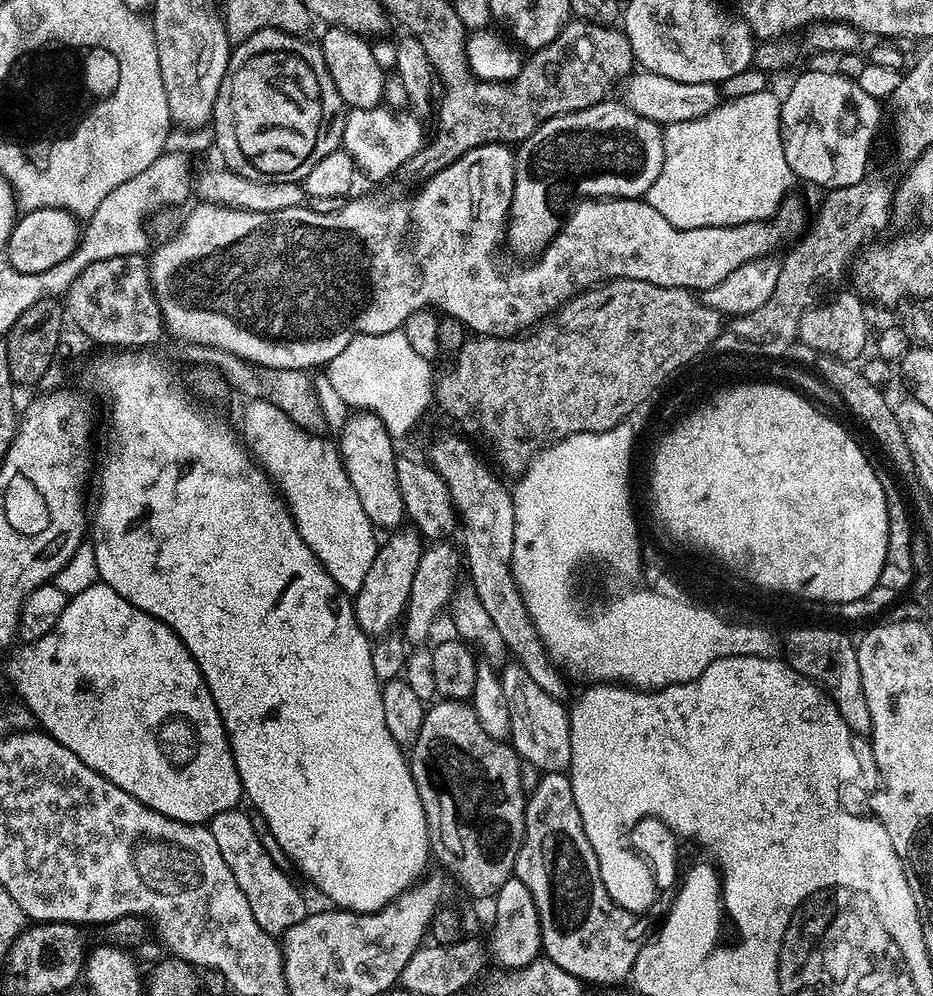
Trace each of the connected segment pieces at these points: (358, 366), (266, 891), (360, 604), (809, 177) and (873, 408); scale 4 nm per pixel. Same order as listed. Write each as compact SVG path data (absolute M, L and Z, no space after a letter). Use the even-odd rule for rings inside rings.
M403 329L382 335L356 335L325 365L333 389L351 409L370 411L382 418L394 440L404 437L434 400L434 371L410 345Z
M234 807L220 814L214 814L214 818L210 821L214 842L218 842L218 850L222 850L222 858L226 858L226 866L230 866L230 874L234 874L234 882L242 886L242 894L246 894L246 902L250 902L250 910L254 910L254 919L258 921L258 926L262 926L262 930L266 930L271 936L279 937L286 930L290 930L290 926L307 918L310 907L308 908L307 902L304 901L303 894L296 889L295 882L287 876L289 873L275 865L274 860L266 854L265 847L254 834L249 813L240 811L239 807Z
M396 530L391 533L388 541L381 543L374 554L374 562L370 562L370 570L366 573L366 582L354 593L354 607L356 621L360 629L369 638L383 638L393 631L392 626L403 617L404 609L408 606L410 598L410 582L414 582L414 570L418 568L422 551L422 537L415 530Z
M810 70L802 73L792 84L788 94L784 94L780 106L780 133L782 134L783 154L793 175L816 184L820 190L831 190L842 186L854 186L869 171L868 151L872 139L880 128L881 101L862 94L851 75L839 76L836 72Z
M823 355L817 360L819 361L816 366L817 373L828 387L838 393L843 407L848 408L869 430L871 436L882 445L887 458L893 464L891 467L901 477L902 475L911 477L915 473L913 455L910 454L910 446L907 445L905 434L898 424L895 407L887 400L883 389L868 381L861 369L849 361Z

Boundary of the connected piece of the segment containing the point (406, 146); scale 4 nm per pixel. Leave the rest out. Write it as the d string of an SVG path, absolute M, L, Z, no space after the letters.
M387 106L354 108L344 117L343 151L350 154L357 169L372 180L382 180L395 168L411 161L412 155L426 143L424 128L408 110L393 110Z

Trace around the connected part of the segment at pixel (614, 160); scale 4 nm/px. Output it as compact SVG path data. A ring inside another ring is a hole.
M608 98L589 108L567 112L542 122L534 134L520 141L514 155L516 168L513 170L512 201L508 207L506 244L513 253L521 252L524 255L521 257L532 258L542 252L560 231L561 213L569 207L572 188L576 188L577 197L580 198L634 200L647 194L654 178L658 178L662 170L664 133L661 125L650 118L642 118L642 114L634 114L627 104L615 104L612 98Z

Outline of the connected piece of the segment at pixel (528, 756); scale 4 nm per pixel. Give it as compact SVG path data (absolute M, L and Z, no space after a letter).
M515 662L503 665L499 673L502 691L510 712L510 743L525 765L533 764L541 773L564 772L572 763L570 750L569 709L561 701L555 700L542 686L534 683L534 678L522 670Z

